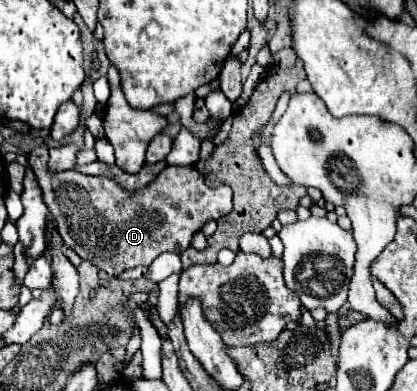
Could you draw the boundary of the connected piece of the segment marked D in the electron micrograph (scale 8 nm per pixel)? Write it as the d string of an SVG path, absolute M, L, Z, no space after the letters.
M37 146L29 152L27 162L37 176L43 200L63 242L109 276L117 276L133 266L149 266L163 252L181 254L191 246L193 234L197 234L207 220L219 220L231 212L231 188L209 188L193 166L167 166L155 182L129 198L111 178L67 170L61 180L59 174L47 170L47 158L47 148Z

